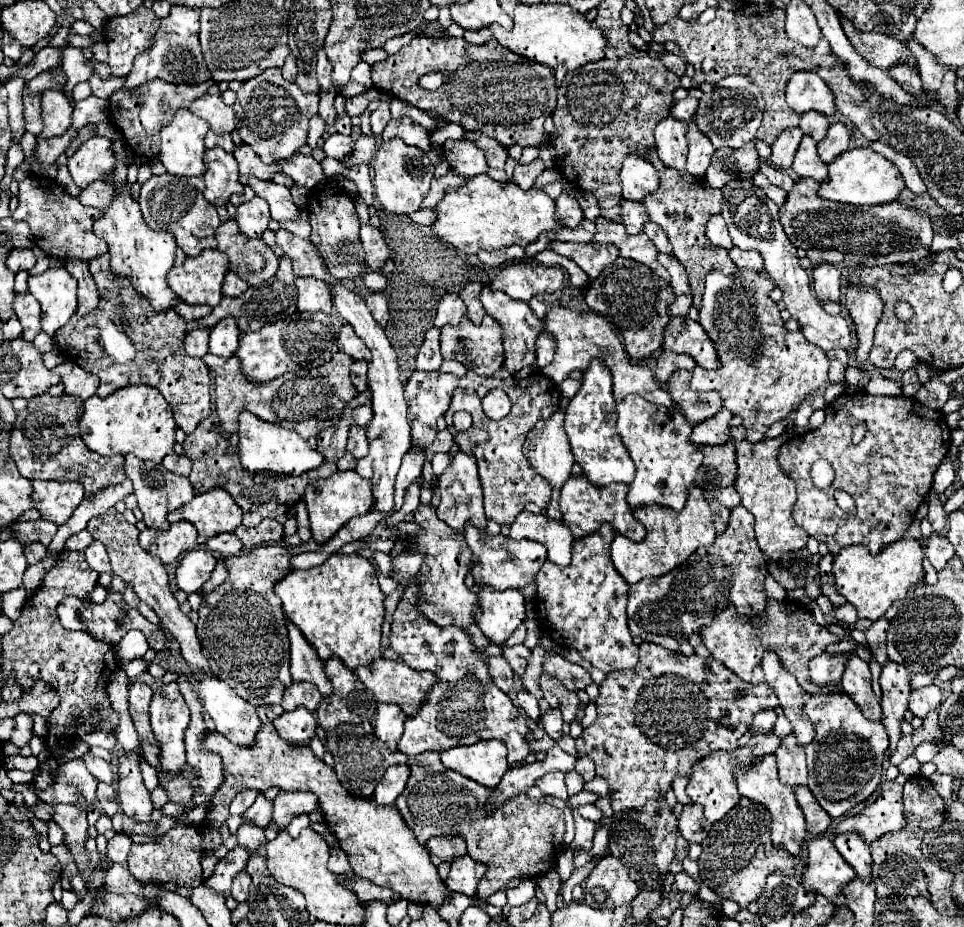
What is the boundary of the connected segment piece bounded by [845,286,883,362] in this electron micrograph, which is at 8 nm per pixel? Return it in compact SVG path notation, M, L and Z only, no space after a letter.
M849 286L847 294L845 294L845 306L851 314L851 320L853 320L855 332L857 332L855 358L857 358L857 362L867 362L871 344L873 344L873 332L875 332L875 326L881 318L881 310L883 310L881 298L873 288L859 290L855 286Z

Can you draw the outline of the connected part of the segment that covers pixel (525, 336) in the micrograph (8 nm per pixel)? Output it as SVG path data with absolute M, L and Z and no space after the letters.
M483 286L481 302L485 306L485 312L493 316L501 328L503 328L503 346L505 346L505 368L509 372L517 372L523 366L535 364L535 340L541 334L541 320L535 316L535 312L529 308L529 304L521 300L513 300L503 292L495 292L489 286Z

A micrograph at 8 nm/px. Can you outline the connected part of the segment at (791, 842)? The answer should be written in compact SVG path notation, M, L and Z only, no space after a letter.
M765 756L761 758L757 764L749 766L745 772L735 772L737 774L737 786L739 786L739 792L741 796L757 802L757 804L763 804L769 814L771 814L771 840L775 844L775 848L781 848L781 850L787 850L791 856L799 856L801 852L801 846L803 842L807 840L807 830L805 830L805 818L803 818L803 812L795 800L795 792L793 788L789 786L783 786L777 778L777 762L775 762L775 756Z

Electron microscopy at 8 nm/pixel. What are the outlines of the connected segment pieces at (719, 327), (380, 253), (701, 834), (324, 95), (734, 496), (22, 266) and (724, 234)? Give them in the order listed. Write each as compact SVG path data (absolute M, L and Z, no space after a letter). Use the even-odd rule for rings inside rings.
M717 270L707 274L705 280L705 294L703 294L703 306L701 306L701 326L711 336L719 358L723 362L723 368L719 370L705 370L695 368L691 386L695 390L717 390L723 396L725 408L741 418L743 428L747 430L745 440L747 442L761 442L767 428L775 424L777 420L783 420L795 406L801 404L801 400L817 390L821 384L827 382L827 370L829 360L821 348L807 342L803 334L799 332L787 332L783 326L783 320L779 316L777 304L769 298L769 292L773 290L773 282L763 272L751 272L741 270L737 276L725 276Z
M363 224L361 240L365 246L365 254L367 254L367 266L373 270L381 270L389 258L389 248L387 248L383 234L377 228L373 228L371 224Z
M693 804L693 806L683 808L683 814L679 818L677 828L687 842L703 842L705 836L709 834L711 824L705 820L705 814L701 812L701 806Z
M327 90L327 92L321 92L321 102L319 102L319 116L323 118L325 124L335 124L335 118L337 118L337 112L333 108L333 98L335 98L335 90Z
M729 486L729 488L717 488L715 490L715 498L721 502L721 504L725 504L727 508L733 508L733 506L737 506L741 500L739 500L739 494L735 492L735 488L733 486Z
M11 250L7 256L7 266L17 274L21 270L31 270L35 266L35 254L31 250Z
M713 216L707 224L707 238L715 244L715 246L723 246L727 250L733 248L733 242L729 238L729 232L727 232L727 224L723 220L723 216Z

